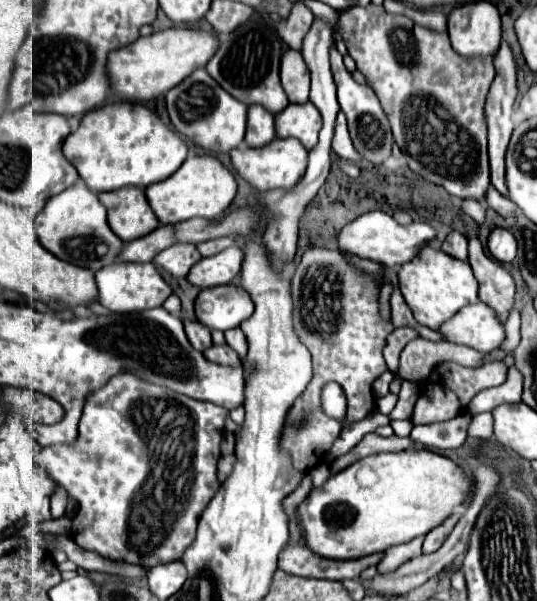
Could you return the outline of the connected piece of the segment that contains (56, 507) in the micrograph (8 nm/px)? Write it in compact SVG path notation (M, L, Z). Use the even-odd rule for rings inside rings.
M59 487L59 489L51 495L51 515L53 515L53 519L65 517L65 499L67 499L67 493L65 493L63 487Z

